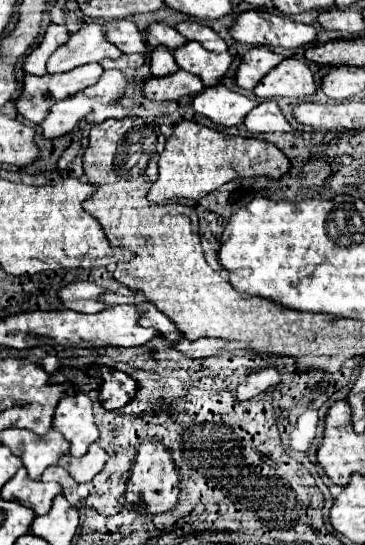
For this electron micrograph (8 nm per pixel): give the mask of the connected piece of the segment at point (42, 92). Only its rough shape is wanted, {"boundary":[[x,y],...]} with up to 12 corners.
{"boundary":[[104,69],[24,75],[16,109],[38,123],[56,101],[94,85]]}

